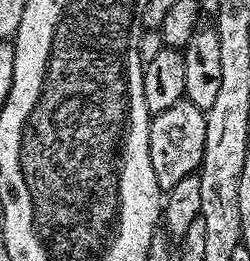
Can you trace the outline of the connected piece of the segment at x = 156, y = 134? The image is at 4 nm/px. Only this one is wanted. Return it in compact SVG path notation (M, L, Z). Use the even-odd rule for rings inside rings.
M186 98L170 105L170 109L162 109L162 113L151 116L148 124L150 165L154 165L154 177L161 192L167 193L170 189L174 189L174 185L178 185L178 181L182 181L182 177L199 172L206 145L207 120L207 114Z

